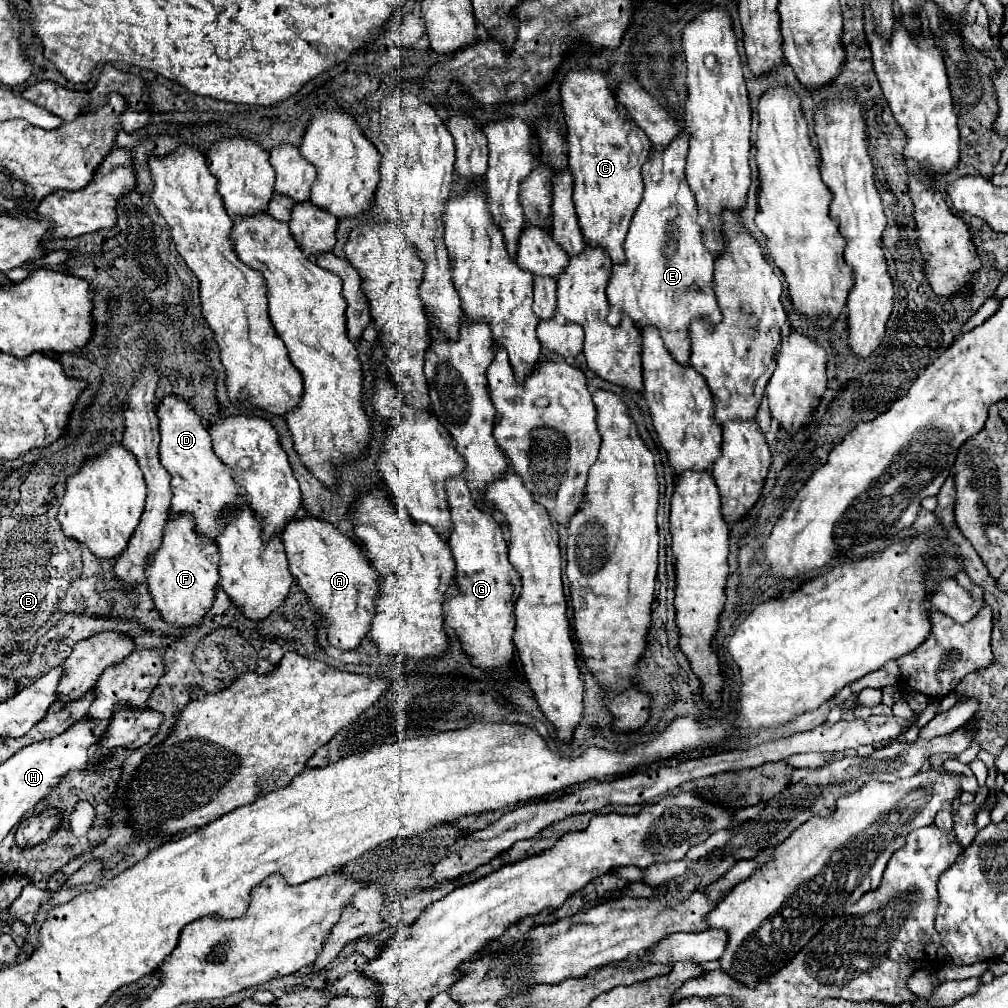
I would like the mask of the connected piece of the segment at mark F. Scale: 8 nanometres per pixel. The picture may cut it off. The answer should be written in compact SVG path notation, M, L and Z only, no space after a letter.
M169 516L161 552L153 556L153 564L149 564L149 572L145 574L155 610L175 628L199 628L213 606L215 588L219 584L217 544L193 534L191 524L193 520L189 520L189 516Z

